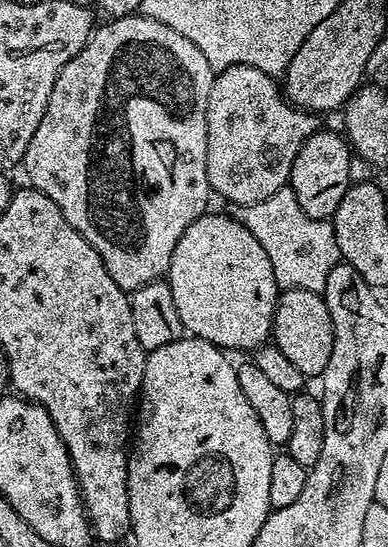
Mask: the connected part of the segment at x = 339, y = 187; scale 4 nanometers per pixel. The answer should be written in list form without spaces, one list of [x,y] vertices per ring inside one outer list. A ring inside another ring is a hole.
[[[339,131],[336,132],[316,132],[304,143],[302,150],[298,150],[294,158],[290,187],[298,198],[298,206],[302,206],[305,214],[315,220],[326,220],[336,213],[338,202],[342,202],[342,194],[346,194],[353,179],[354,153],[347,139]]]

